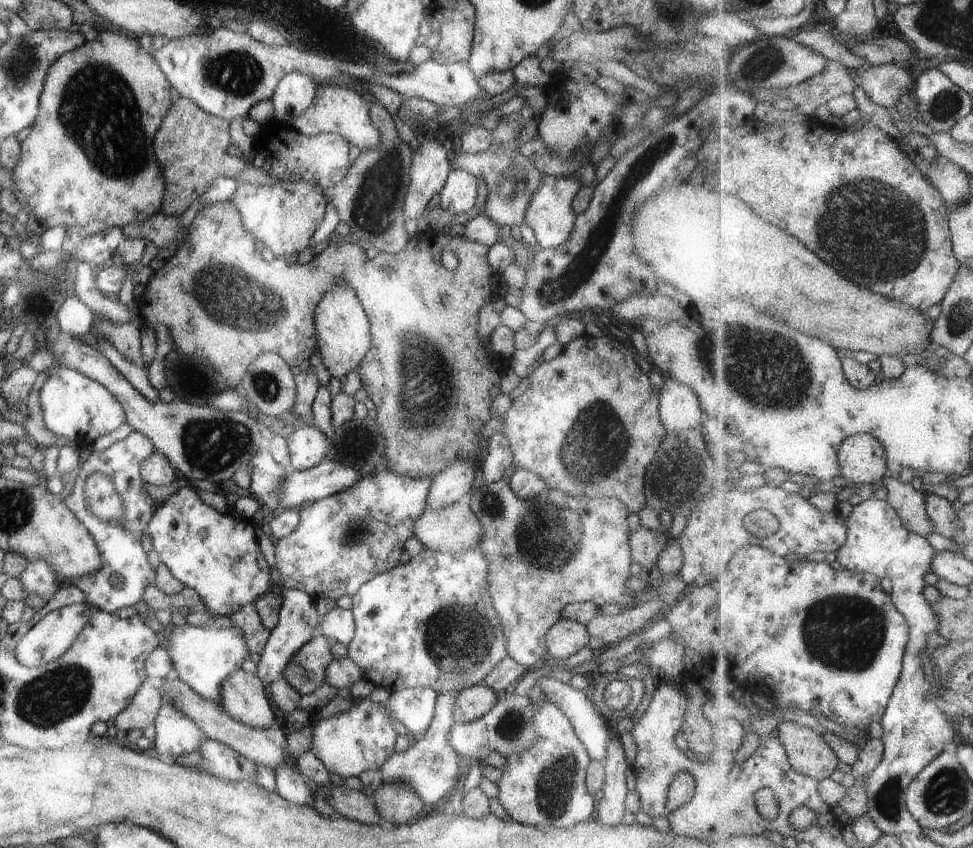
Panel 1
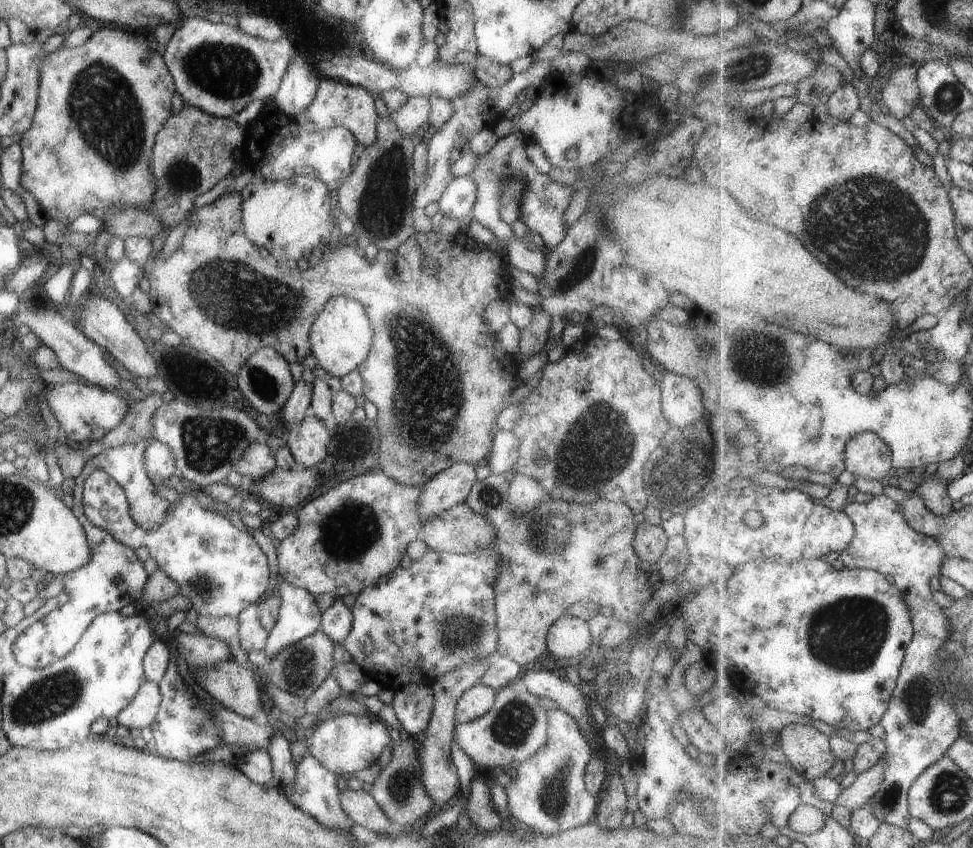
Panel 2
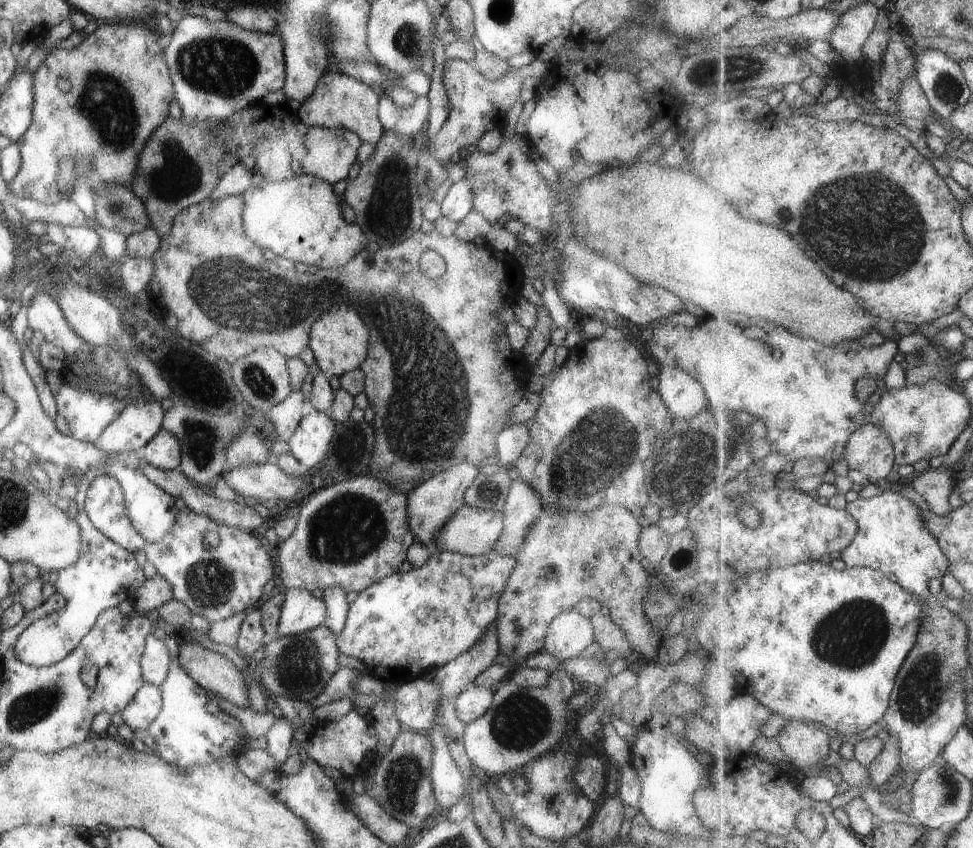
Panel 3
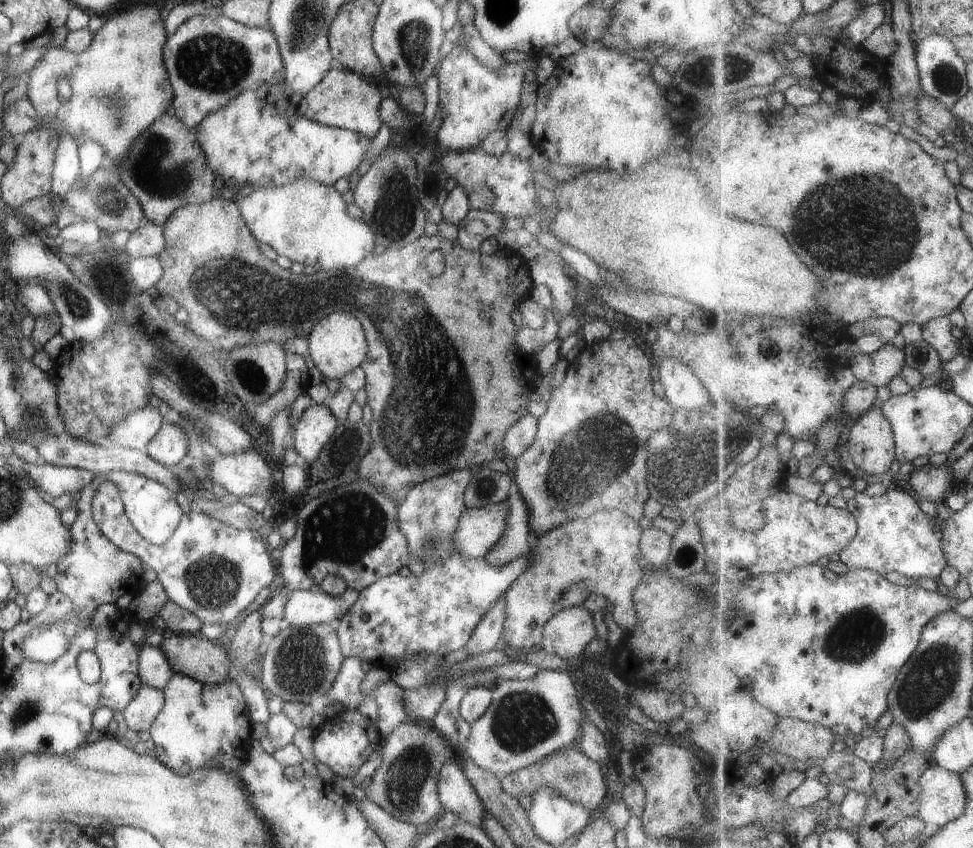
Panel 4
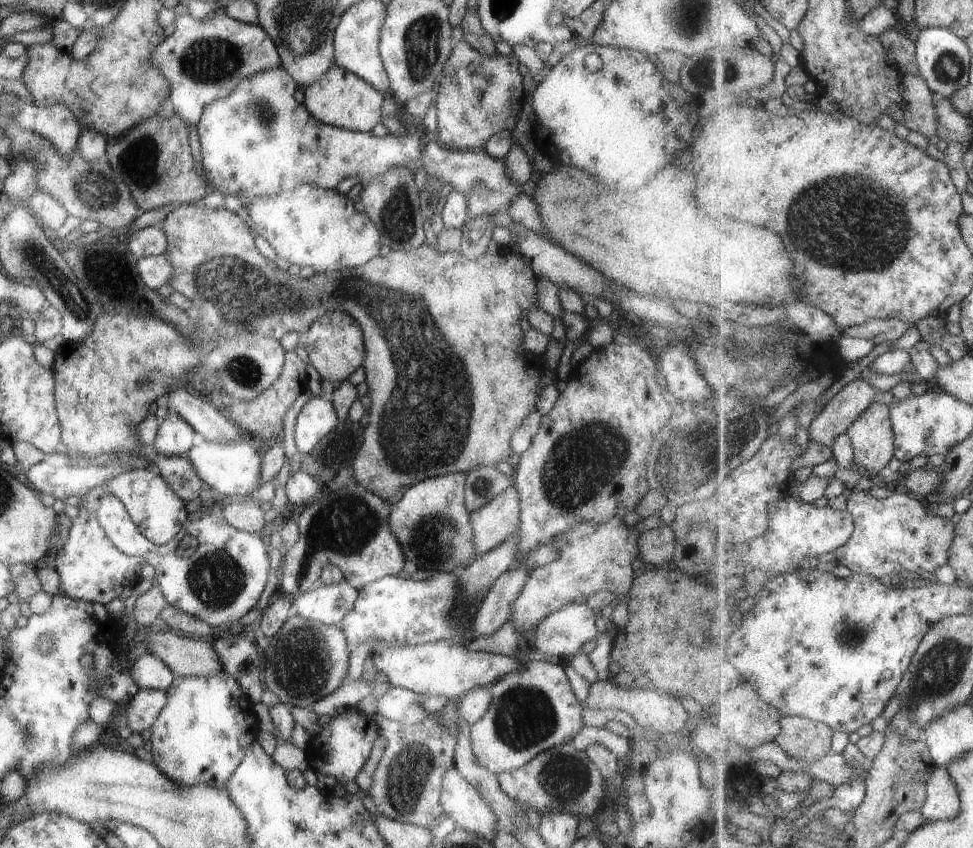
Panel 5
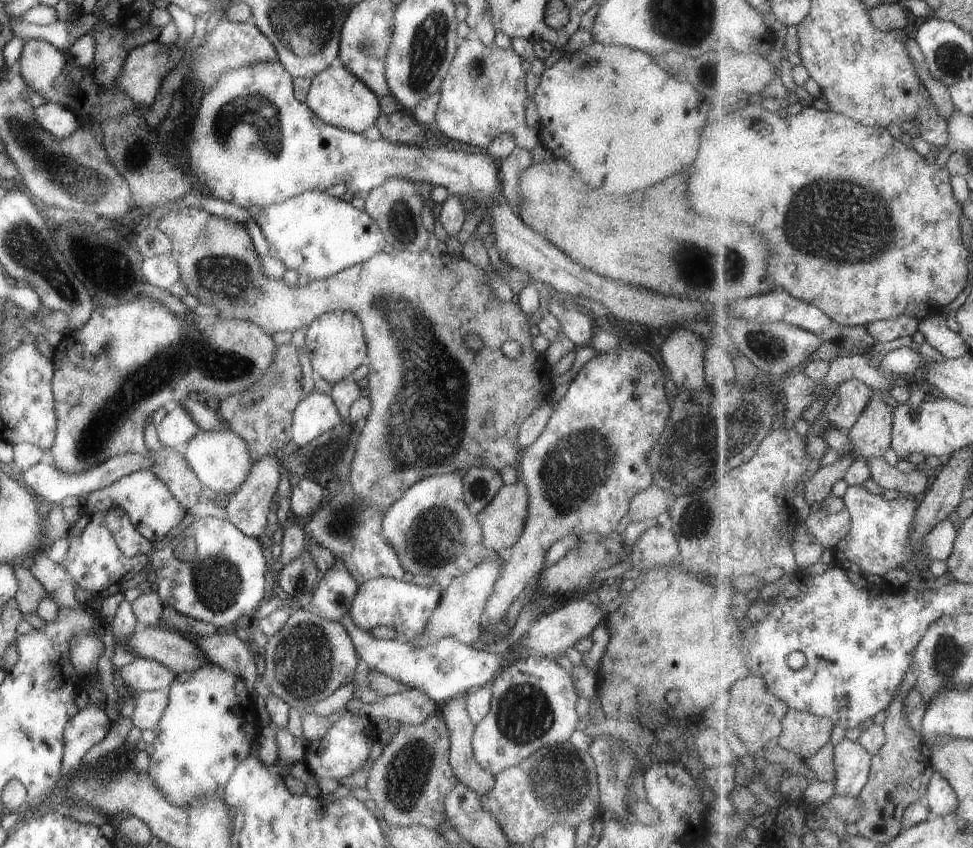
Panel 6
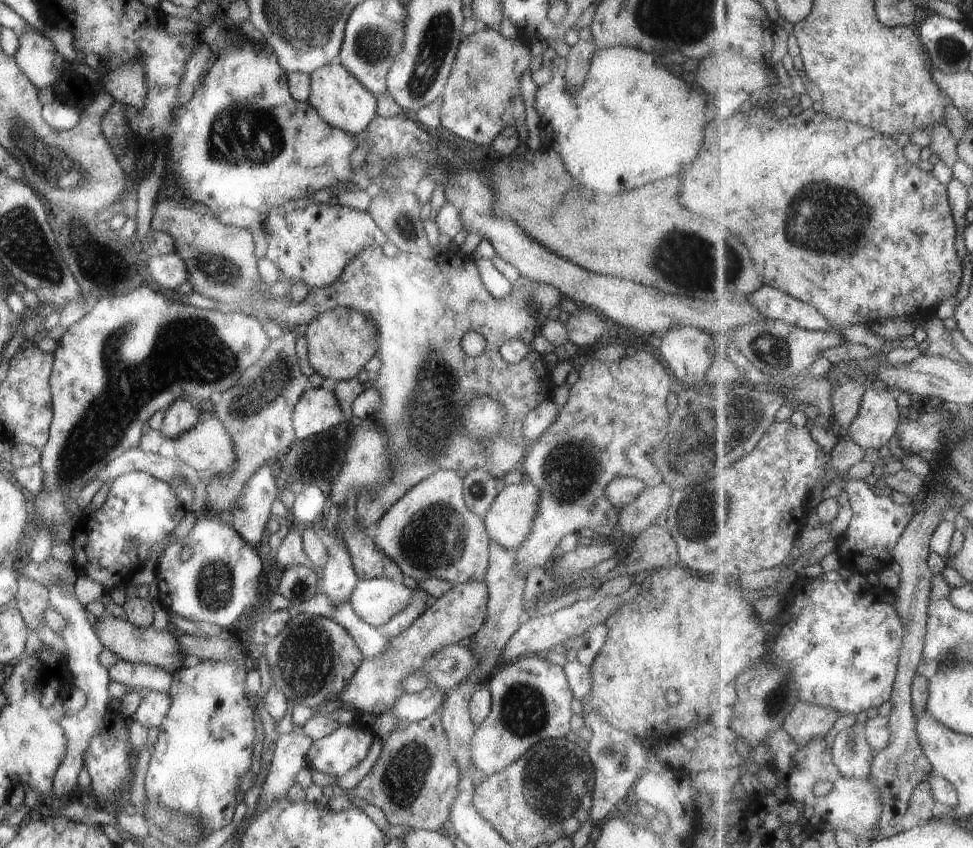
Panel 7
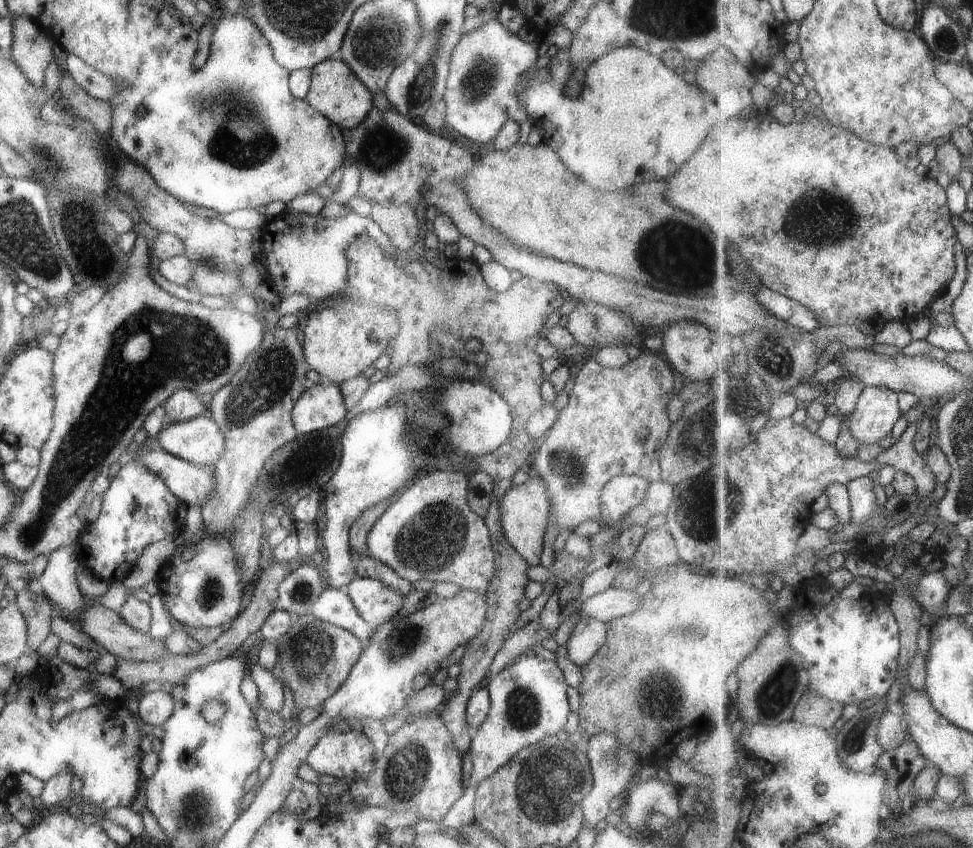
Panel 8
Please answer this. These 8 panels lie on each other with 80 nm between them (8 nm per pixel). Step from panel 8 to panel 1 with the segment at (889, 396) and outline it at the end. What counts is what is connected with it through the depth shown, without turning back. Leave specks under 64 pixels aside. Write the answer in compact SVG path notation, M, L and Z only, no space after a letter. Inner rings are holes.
M869 433L846 438L840 444L838 457L842 476L856 484L880 484L889 469L885 445Z

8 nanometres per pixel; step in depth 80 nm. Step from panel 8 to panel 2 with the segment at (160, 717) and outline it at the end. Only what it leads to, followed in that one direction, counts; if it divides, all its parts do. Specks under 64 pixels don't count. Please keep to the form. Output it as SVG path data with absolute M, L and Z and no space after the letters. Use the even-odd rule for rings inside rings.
M145 681L137 689L129 704L121 709L114 717L117 725L125 726L128 730L131 728L145 728L149 726L159 706L160 696L157 683Z

